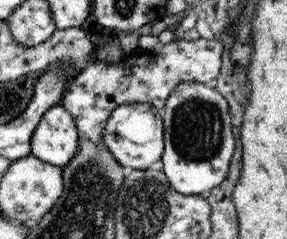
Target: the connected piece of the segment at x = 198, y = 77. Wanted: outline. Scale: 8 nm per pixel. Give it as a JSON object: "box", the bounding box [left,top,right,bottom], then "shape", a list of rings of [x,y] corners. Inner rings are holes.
{"box":[61,38,223,143],"shape":[[[198,38],[177,40],[169,44],[158,43],[153,49],[135,48],[133,52],[117,62],[107,64],[95,59],[73,78],[65,89],[61,105],[70,111],[77,121],[78,132],[91,139],[91,143],[101,143],[106,122],[115,107],[123,103],[151,103],[163,109],[167,98],[185,82],[209,83],[215,81],[222,71],[223,43],[220,40]]]}

